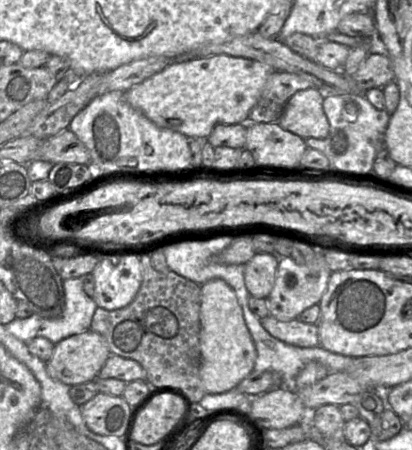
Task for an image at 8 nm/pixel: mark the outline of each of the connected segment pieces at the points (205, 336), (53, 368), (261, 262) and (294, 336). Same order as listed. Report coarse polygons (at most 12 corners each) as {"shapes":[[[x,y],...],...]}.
{"shapes":[[[231,286],[200,290],[200,378],[236,389],[257,352]],[[90,329],[55,344],[47,372],[94,381],[110,355]],[[256,253],[244,265],[250,296],[266,299],[279,258]],[[260,320],[269,334],[299,347],[319,346],[318,324]]]}

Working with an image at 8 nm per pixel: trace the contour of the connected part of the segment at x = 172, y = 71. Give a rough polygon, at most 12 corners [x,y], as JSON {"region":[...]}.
{"region":[[227,54],[176,61],[125,100],[207,138],[248,123],[273,71]]}

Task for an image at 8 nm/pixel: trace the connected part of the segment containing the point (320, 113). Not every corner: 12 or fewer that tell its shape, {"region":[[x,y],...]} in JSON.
{"region":[[315,87],[287,101],[279,125],[305,139],[324,139],[325,94]]}

